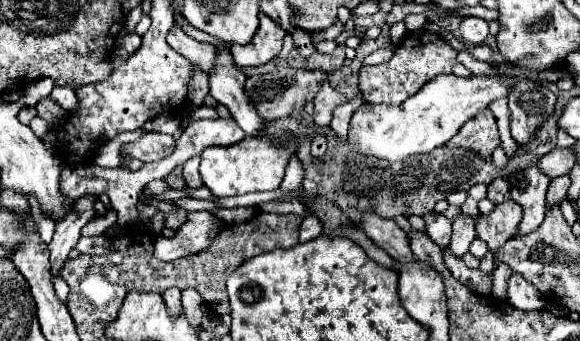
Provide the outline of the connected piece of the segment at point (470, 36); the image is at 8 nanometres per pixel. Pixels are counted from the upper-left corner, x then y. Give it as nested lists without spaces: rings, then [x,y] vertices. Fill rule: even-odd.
[[[466,17],[460,25],[460,35],[466,43],[480,45],[488,37],[488,21],[480,17]]]

